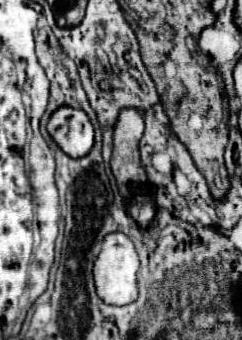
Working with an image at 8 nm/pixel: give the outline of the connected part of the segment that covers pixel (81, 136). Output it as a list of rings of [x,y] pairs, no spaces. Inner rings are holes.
[[[59,107],[53,111],[47,123],[47,133],[69,157],[75,159],[87,155],[93,147],[93,125],[87,113],[75,107]]]

